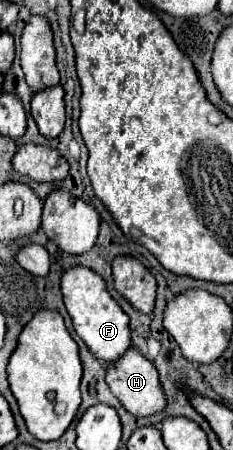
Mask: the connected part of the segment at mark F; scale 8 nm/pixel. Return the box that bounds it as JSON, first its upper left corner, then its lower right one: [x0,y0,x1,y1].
[61,266,131,364]

